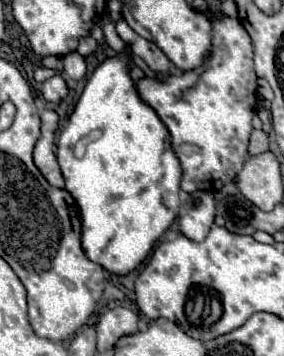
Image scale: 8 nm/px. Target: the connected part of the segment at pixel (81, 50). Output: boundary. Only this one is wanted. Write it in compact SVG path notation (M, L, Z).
M89 35L89 37L83 37L81 41L79 41L79 47L77 47L77 53L79 55L83 55L83 57L87 57L87 55L91 55L95 49L99 47L99 43Z

